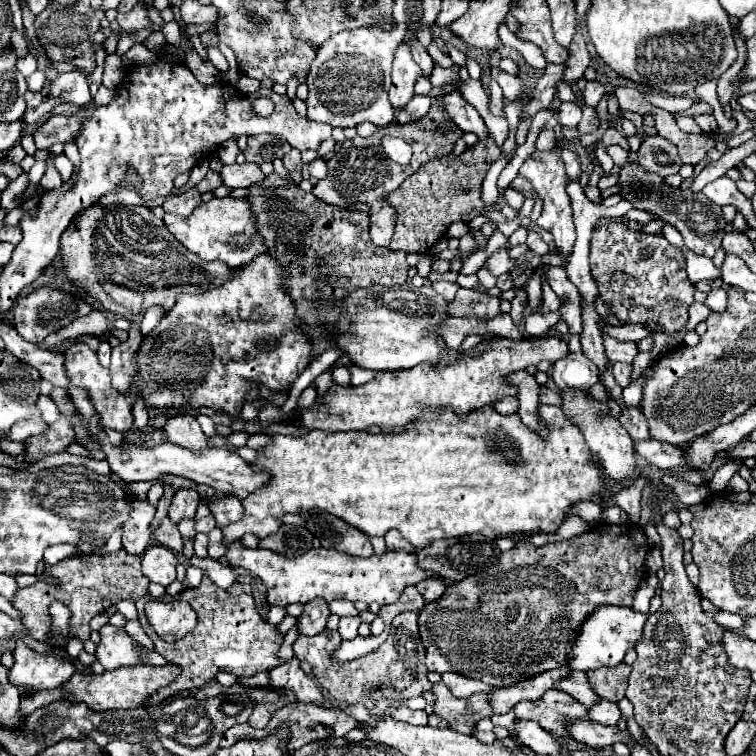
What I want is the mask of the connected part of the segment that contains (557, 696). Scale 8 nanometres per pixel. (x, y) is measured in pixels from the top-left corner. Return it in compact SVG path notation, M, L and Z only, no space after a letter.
M548 690L540 700L534 702L522 700L514 706L514 714L516 718L538 722L544 730L560 740L570 738L570 734L562 730L562 718L588 718L586 706L562 690Z

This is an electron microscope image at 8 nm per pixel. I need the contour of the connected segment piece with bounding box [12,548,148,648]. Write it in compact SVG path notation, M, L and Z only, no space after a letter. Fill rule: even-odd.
M126 550L110 552L110 554L78 554L70 556L54 566L46 564L44 572L38 576L34 586L18 588L12 606L22 612L22 624L28 628L28 632L40 640L40 642L56 642L58 646L68 646L72 638L78 638L80 642L86 642L90 636L90 620L106 612L110 606L116 606L120 600L138 600L146 594L148 578L140 572L140 556L126 554ZM50 602L62 602L70 610L70 626L66 634L56 634L52 630L52 618L48 614Z

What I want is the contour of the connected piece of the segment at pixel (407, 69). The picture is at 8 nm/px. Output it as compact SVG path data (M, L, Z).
M402 42L394 54L392 66L392 86L390 86L390 104L394 108L406 106L406 102L414 96L414 82L422 76L422 70L412 58L412 50L406 42Z

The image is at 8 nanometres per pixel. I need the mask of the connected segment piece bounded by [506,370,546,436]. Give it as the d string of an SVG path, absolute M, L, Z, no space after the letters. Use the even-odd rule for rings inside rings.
M520 370L520 372L514 372L510 374L510 378L506 378L506 382L514 382L518 386L518 394L516 394L516 400L518 400L518 414L522 418L522 422L530 428L530 430L536 430L538 434L546 434L546 430L542 428L540 420L538 420L538 384L536 380Z

